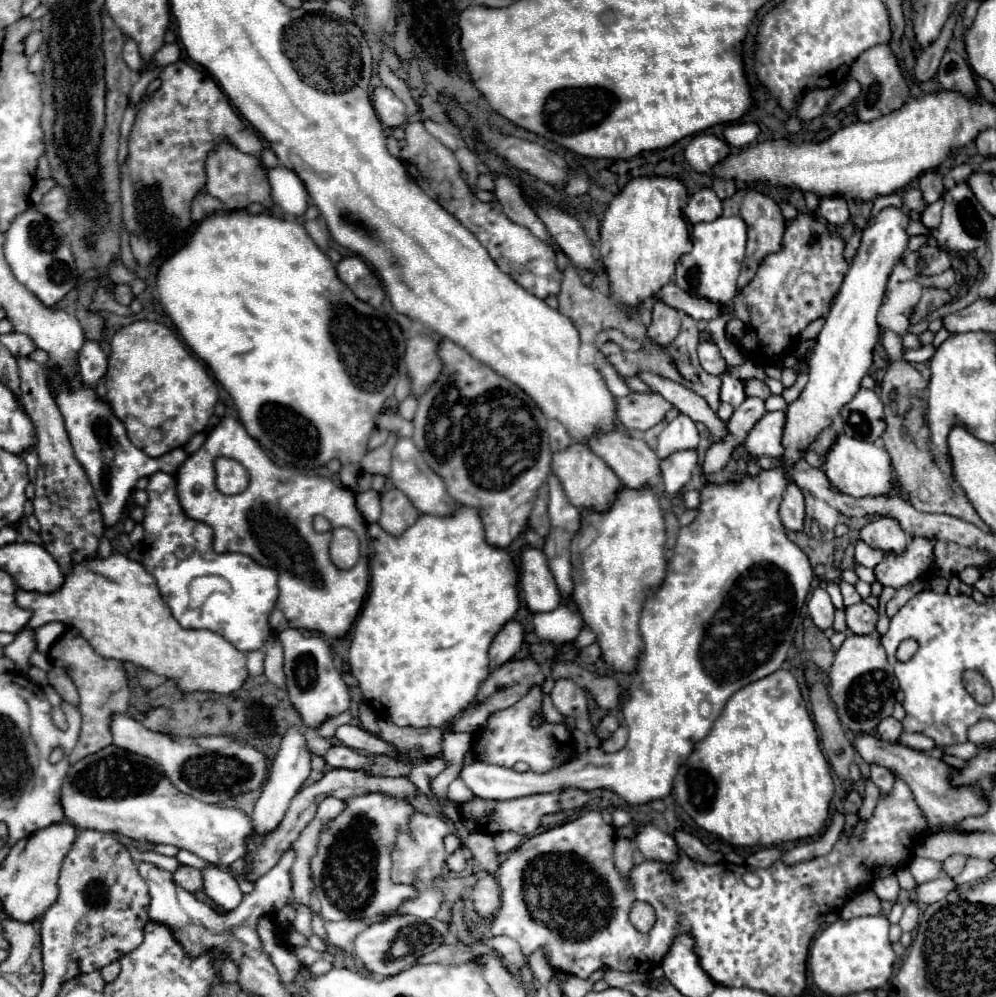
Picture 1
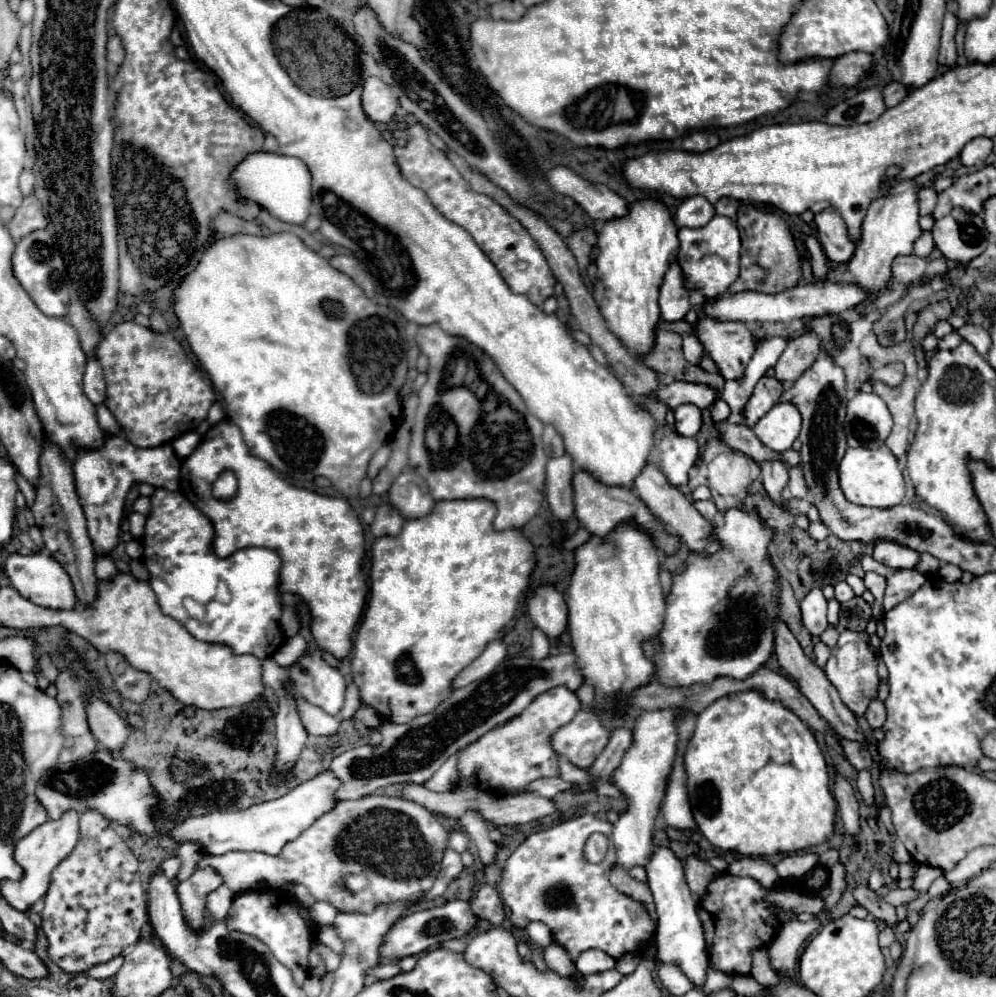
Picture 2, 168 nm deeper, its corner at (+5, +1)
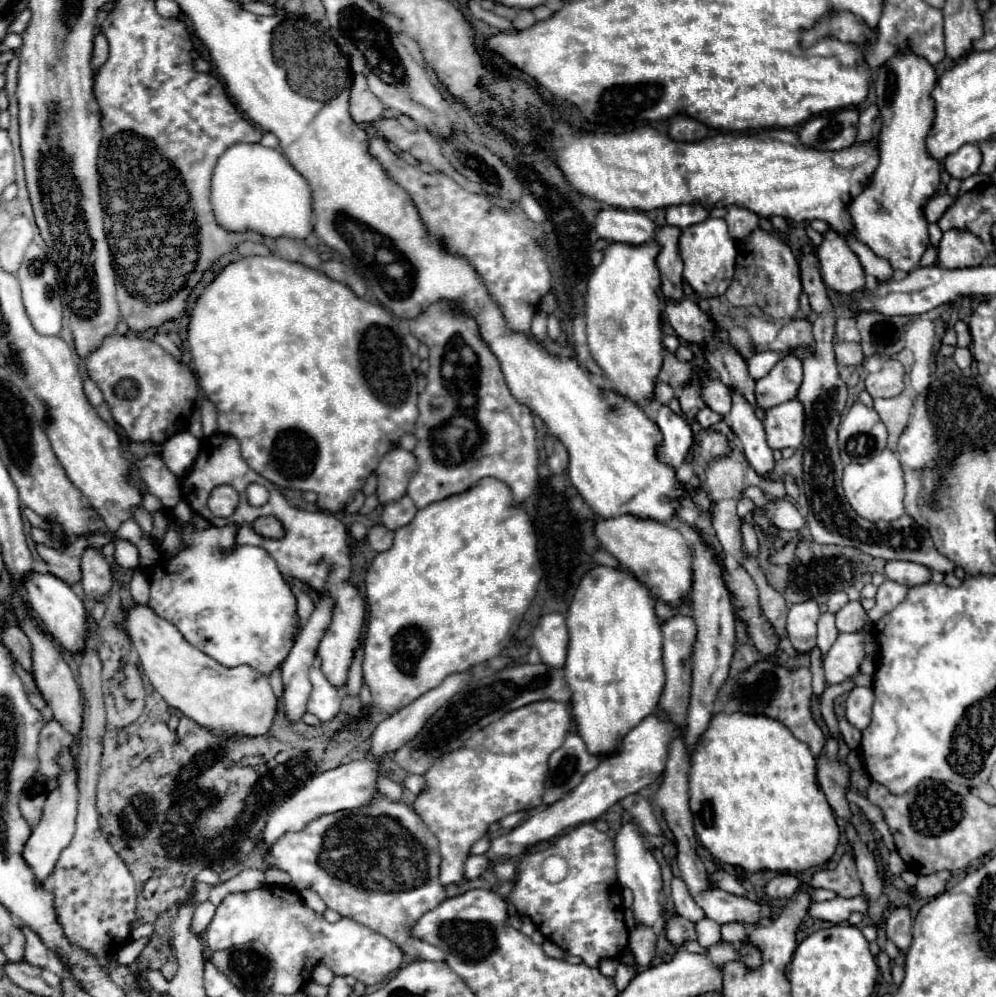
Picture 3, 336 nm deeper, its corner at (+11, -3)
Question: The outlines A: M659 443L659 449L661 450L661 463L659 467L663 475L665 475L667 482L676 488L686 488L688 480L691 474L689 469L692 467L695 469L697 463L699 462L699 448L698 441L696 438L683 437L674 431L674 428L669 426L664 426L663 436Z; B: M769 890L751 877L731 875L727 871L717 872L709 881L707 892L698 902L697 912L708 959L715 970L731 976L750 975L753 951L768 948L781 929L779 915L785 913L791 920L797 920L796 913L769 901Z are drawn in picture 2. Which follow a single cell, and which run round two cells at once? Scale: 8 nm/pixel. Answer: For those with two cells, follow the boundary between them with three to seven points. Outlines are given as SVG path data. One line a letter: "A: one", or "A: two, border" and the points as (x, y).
A: one
B: one

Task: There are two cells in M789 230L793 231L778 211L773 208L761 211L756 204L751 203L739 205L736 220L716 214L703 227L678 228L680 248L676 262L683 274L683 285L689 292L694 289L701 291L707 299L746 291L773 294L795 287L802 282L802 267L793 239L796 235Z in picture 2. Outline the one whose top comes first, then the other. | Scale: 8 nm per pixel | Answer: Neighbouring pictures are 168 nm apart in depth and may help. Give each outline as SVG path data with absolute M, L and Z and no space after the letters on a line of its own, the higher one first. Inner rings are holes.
M741 203L736 211L742 247L740 249L740 273L729 287L728 294L746 291L779 293L802 282L800 256L794 243L795 233L782 216L773 208L761 211L756 204Z
M716 214L711 218L711 221L703 227L678 228L678 239L680 241L680 248L676 262L679 264L679 268L683 274L683 285L685 288L689 292L697 289L697 291L701 291L707 299L728 294L729 287L735 282L740 273L740 249L742 243L736 220Z

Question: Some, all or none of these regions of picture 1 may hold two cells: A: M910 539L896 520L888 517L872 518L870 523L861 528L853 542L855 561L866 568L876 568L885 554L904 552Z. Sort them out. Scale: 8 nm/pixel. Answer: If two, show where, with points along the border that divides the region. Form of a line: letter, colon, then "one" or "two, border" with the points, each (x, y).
A: two, border (857, 539), (861, 539), (879, 549), (884, 555)

